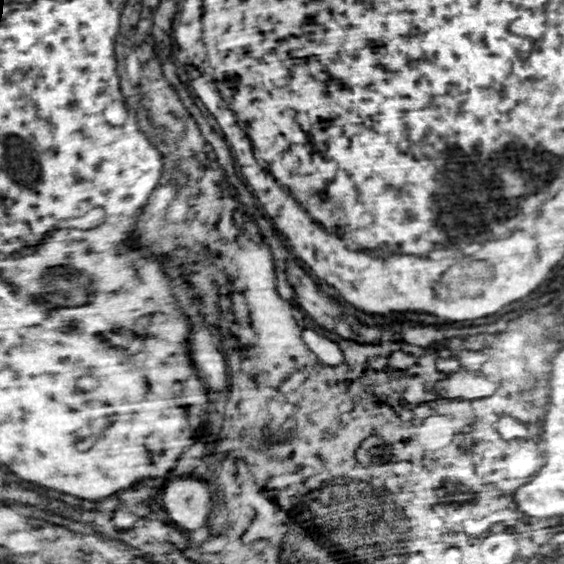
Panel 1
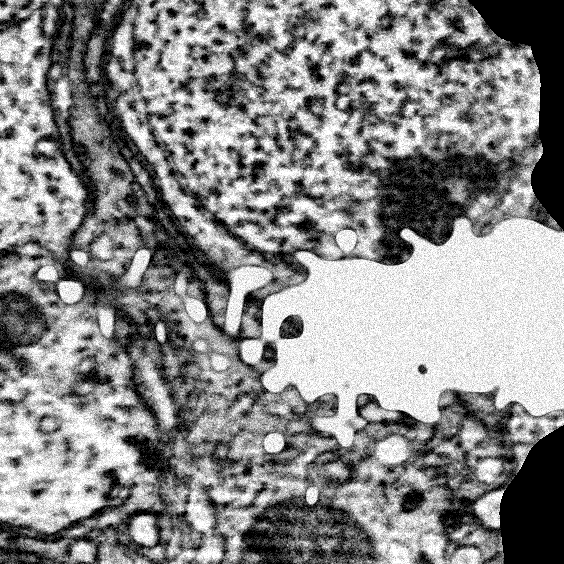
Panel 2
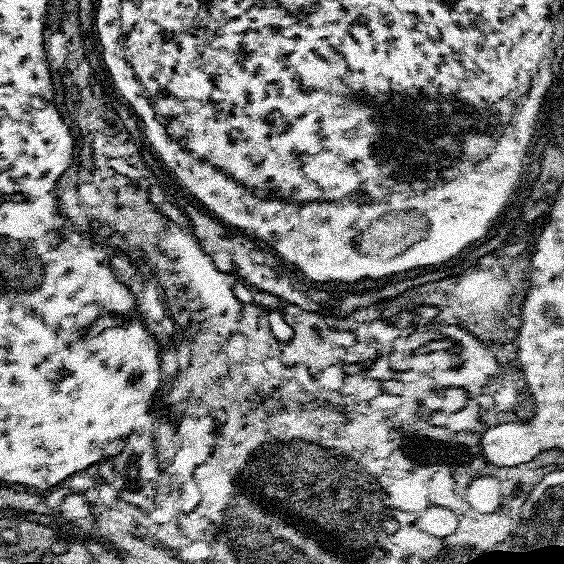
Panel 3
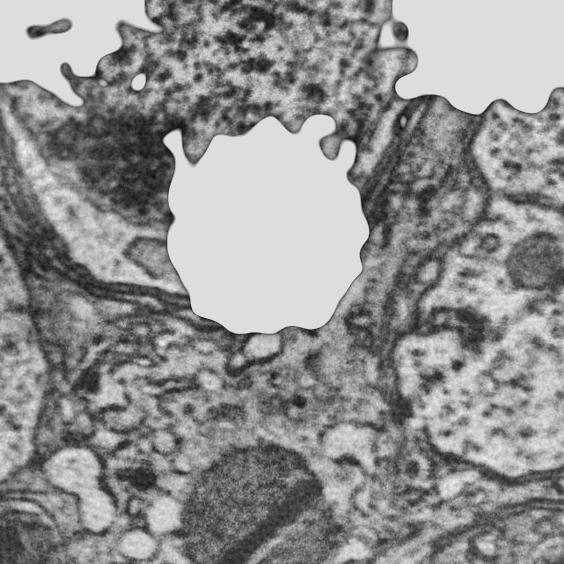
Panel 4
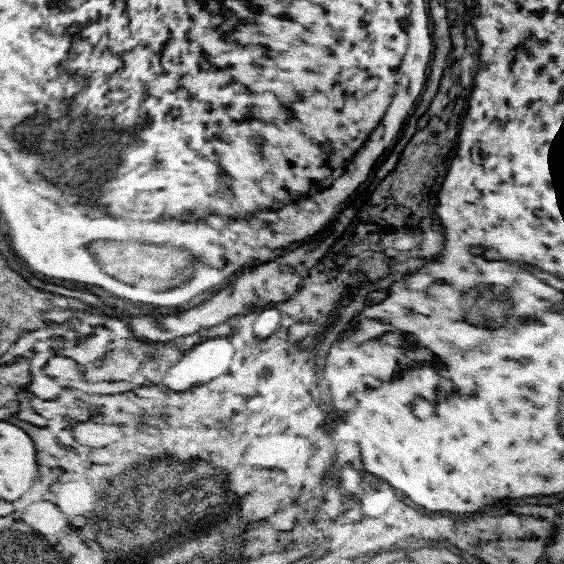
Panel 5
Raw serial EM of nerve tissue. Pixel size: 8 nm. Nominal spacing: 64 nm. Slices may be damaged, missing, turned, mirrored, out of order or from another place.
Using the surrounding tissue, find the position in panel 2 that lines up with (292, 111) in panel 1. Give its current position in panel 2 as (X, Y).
(227, 144)

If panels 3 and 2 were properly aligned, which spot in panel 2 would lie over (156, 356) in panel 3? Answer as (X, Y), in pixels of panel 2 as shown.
(155, 418)

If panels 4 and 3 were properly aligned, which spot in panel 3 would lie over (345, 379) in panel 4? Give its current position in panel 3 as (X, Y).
(210, 364)

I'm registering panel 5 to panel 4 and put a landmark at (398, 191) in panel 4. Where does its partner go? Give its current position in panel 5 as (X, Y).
(360, 223)

